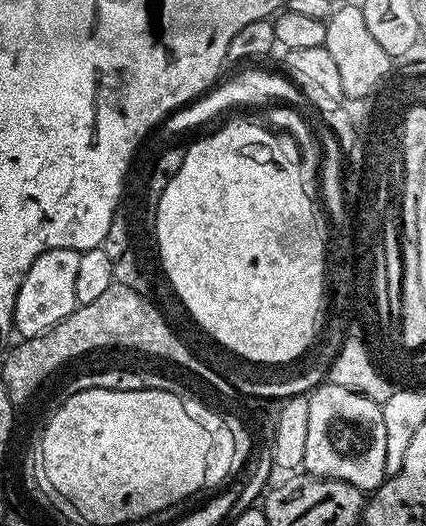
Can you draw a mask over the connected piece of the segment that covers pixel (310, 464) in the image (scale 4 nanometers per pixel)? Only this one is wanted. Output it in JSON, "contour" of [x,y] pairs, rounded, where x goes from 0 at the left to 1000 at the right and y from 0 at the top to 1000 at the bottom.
{"contour":[[[772,726],[744,734],[721,757],[725,785],[711,894],[744,911],[791,911],[857,937],[880,933],[906,909],[906,808],[897,802],[892,768]]]}

